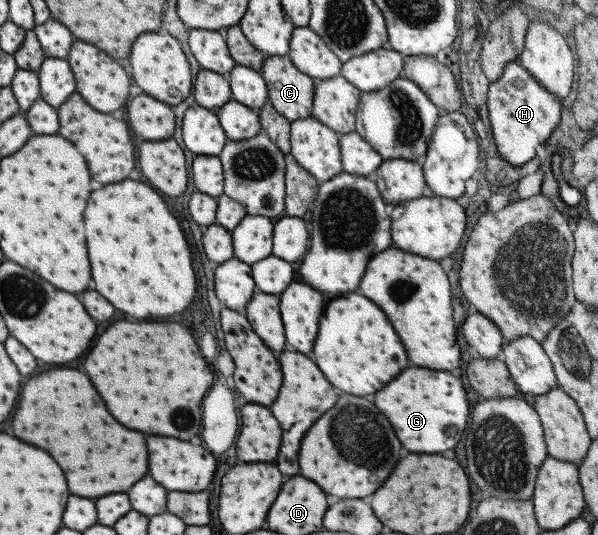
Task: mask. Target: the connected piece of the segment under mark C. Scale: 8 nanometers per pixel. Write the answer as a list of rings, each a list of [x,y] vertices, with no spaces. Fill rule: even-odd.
[[[287,55],[265,56],[259,73],[267,88],[267,101],[280,116],[289,123],[311,116],[316,81],[294,68]]]

